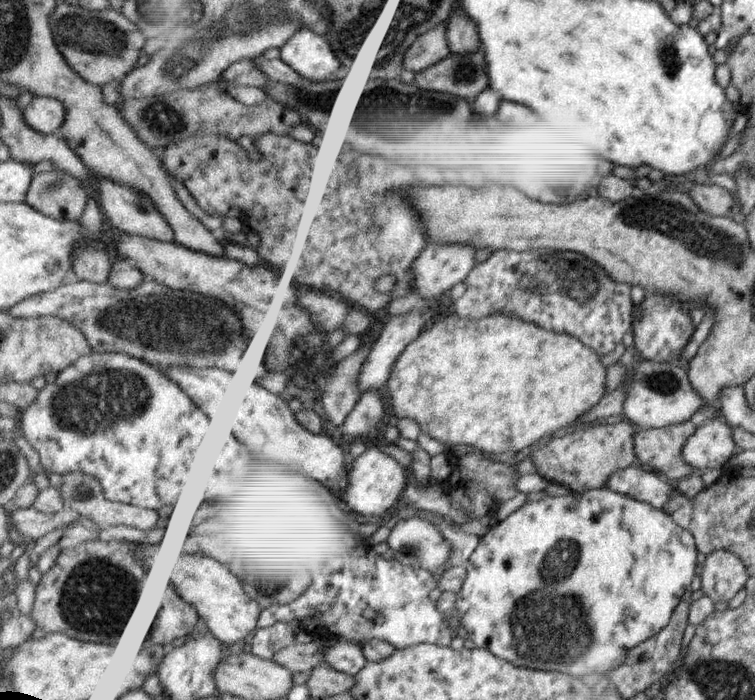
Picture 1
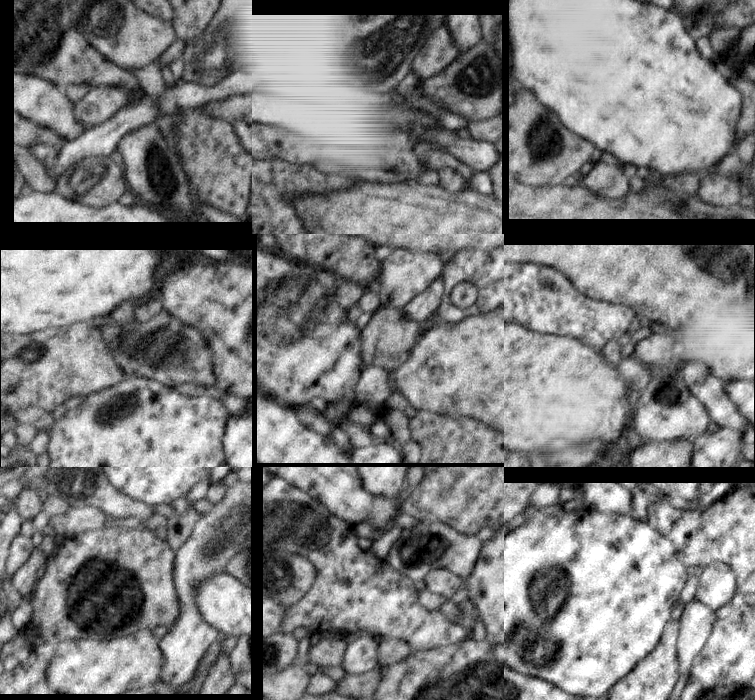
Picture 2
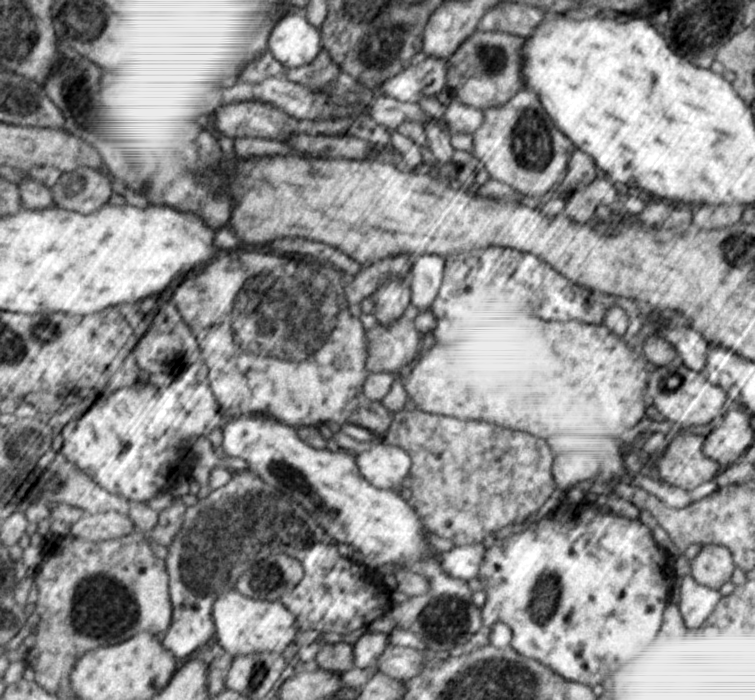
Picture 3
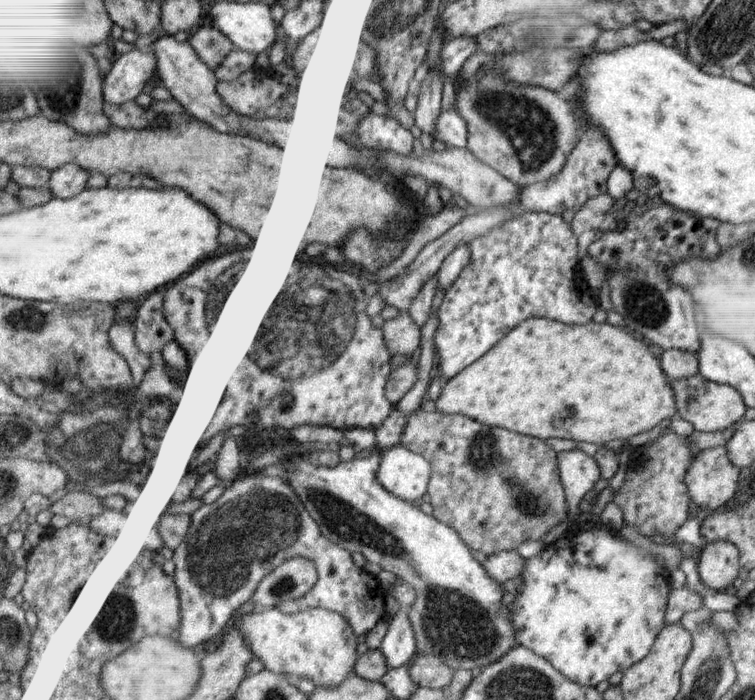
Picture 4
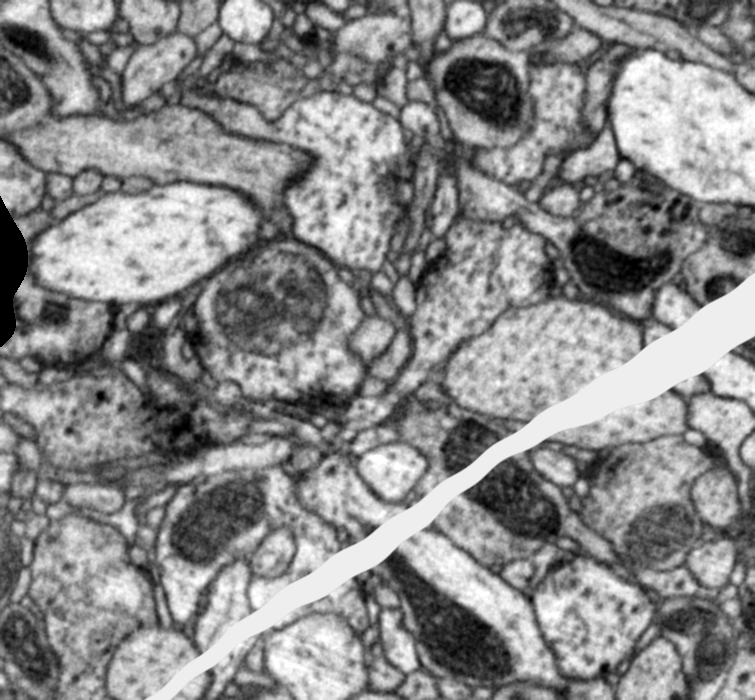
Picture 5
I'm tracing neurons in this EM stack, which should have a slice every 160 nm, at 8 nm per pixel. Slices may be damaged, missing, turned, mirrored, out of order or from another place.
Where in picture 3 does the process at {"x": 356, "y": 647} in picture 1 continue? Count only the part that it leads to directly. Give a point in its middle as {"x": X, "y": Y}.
{"x": 369, "y": 649}

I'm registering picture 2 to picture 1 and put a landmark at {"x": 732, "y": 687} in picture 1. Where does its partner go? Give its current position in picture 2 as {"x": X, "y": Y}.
{"x": 724, "y": 699}

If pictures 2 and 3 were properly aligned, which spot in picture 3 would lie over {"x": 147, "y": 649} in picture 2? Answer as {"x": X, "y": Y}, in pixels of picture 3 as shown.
{"x": 148, "y": 655}

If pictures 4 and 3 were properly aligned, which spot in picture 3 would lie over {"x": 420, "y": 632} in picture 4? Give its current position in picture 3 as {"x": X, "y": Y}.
{"x": 407, "y": 626}

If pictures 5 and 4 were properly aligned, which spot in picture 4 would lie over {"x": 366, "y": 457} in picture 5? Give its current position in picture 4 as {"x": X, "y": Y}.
{"x": 385, "y": 472}

